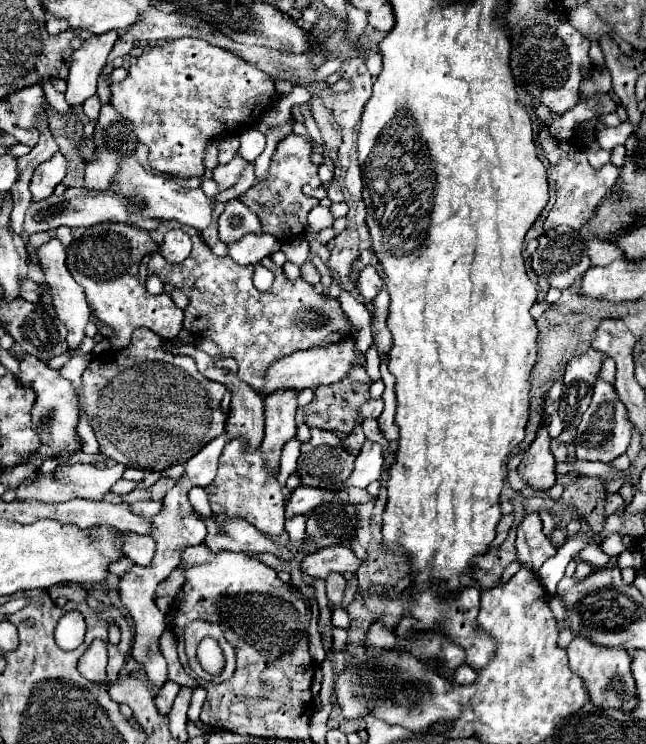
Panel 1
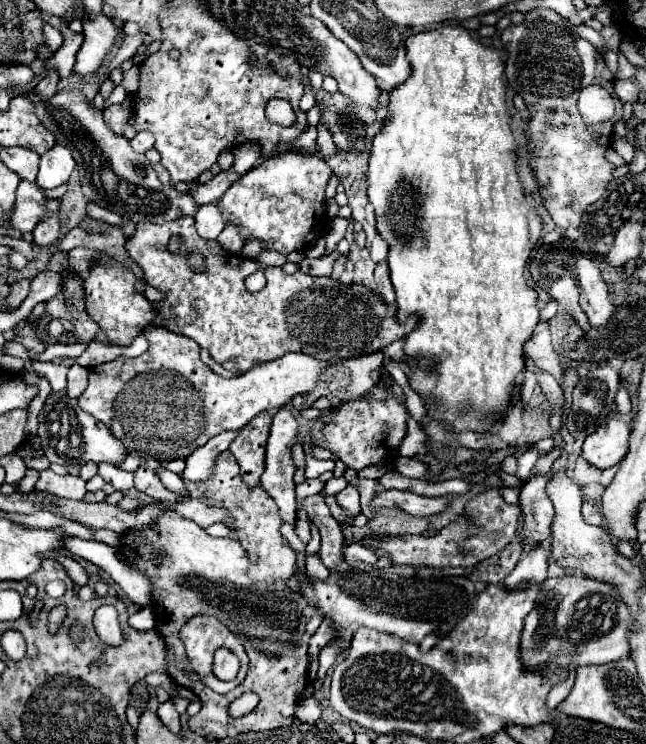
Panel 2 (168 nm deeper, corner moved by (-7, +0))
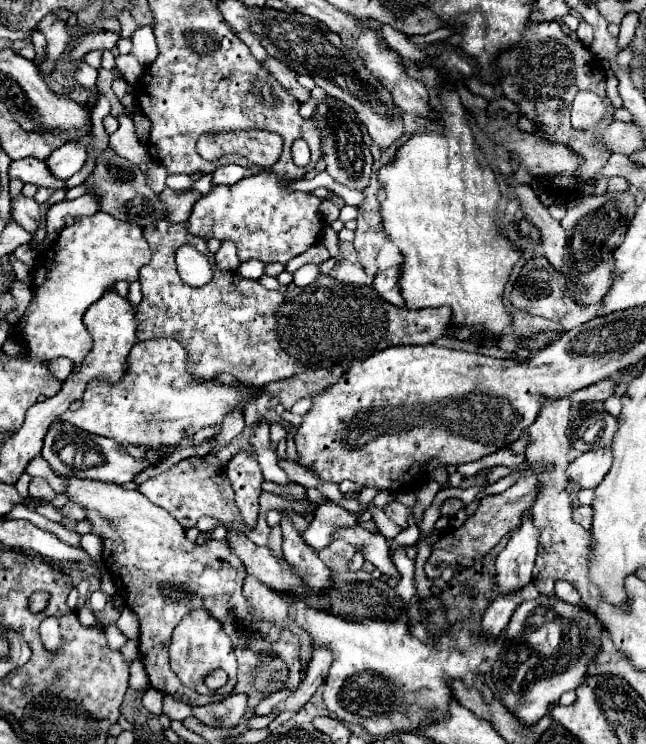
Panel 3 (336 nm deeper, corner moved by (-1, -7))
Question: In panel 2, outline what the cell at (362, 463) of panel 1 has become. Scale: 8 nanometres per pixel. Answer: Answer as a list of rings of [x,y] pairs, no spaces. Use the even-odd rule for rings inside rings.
[[[352,485],[346,487],[344,491],[336,493],[336,503],[338,503],[338,505],[342,507],[342,511],[344,511],[344,517],[346,517],[346,519],[344,519],[340,525],[342,525],[342,529],[346,529],[346,527],[352,525],[352,519],[360,515],[360,497],[358,497],[358,491],[356,491]]]

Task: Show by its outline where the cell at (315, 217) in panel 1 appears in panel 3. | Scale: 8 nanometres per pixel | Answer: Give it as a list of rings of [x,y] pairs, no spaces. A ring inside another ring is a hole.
[[[323,200],[319,207],[320,214],[325,219],[323,222],[330,225],[339,216],[340,209],[330,200]]]

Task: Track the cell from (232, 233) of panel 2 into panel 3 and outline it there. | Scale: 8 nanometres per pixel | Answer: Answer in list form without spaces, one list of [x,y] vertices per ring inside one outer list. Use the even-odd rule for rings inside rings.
[[[224,240],[218,248],[218,252],[214,254],[216,258],[216,266],[224,268],[224,270],[236,270],[240,266],[238,254],[236,254],[236,244],[232,244],[232,240]]]

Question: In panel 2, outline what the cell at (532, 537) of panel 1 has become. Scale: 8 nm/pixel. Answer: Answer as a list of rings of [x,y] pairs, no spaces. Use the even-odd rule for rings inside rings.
[[[542,545],[526,551],[514,571],[504,579],[504,589],[526,589],[526,585],[538,585],[548,577],[548,555],[550,551]]]

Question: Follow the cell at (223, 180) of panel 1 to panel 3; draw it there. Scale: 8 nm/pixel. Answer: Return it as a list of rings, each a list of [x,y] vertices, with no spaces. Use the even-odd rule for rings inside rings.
[[[166,188],[160,198],[164,200],[164,204],[168,204],[168,220],[170,222],[186,222],[192,214],[192,208],[196,204],[196,200],[202,194],[196,190],[190,192],[174,192],[170,188]]]

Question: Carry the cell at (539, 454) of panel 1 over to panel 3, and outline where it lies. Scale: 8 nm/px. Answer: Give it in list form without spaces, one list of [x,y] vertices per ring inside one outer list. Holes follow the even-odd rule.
[[[526,514],[518,532],[508,540],[506,548],[496,558],[496,582],[500,592],[508,592],[508,588],[522,588],[532,580],[538,538],[540,532],[534,526],[532,516]]]

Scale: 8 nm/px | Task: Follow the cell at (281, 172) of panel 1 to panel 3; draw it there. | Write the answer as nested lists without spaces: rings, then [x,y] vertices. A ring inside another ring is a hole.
[[[260,172],[242,178],[232,186],[214,186],[192,210],[192,218],[188,220],[190,232],[202,238],[232,240],[242,262],[258,258],[262,262],[286,264],[314,246],[324,228],[324,222],[318,216],[322,200],[314,194],[290,190],[286,184],[290,184],[290,180],[284,180],[282,188],[282,178],[276,172]]]

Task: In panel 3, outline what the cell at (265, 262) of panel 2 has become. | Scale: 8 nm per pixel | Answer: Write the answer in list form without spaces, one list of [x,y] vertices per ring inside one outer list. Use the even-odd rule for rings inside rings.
[[[246,260],[246,262],[240,264],[238,272],[240,272],[242,276],[246,276],[246,278],[258,280],[258,278],[264,276],[264,268],[266,268],[266,264],[264,264],[262,260]]]

